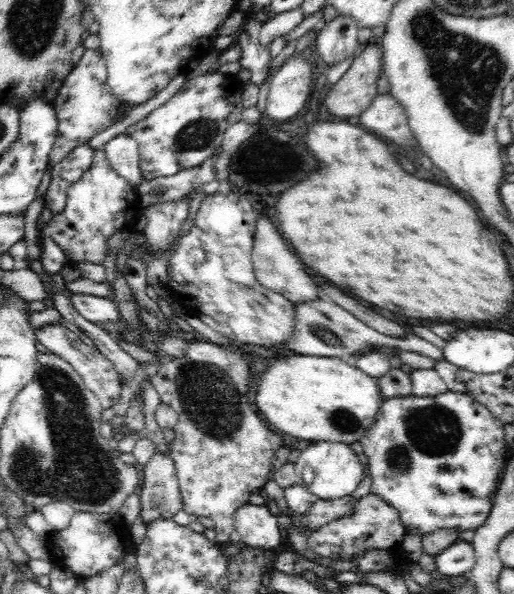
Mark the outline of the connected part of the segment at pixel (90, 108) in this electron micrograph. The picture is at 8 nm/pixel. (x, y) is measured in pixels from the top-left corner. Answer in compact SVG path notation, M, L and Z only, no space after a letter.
M100 47L97 49L86 48L82 57L76 65L73 65L58 89L51 107L57 118L58 131L56 131L56 139L54 139L52 149L48 153L46 170L49 171L72 151L72 147L84 145L91 137L108 129L108 127L112 127L121 118L124 118L129 108L124 105L124 102L120 102L110 94L107 84L106 60L103 58Z

